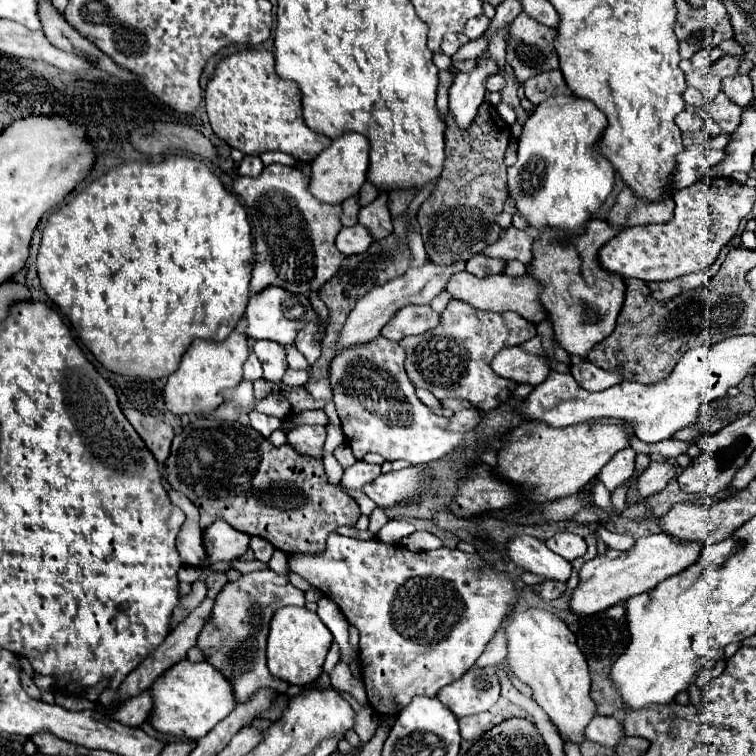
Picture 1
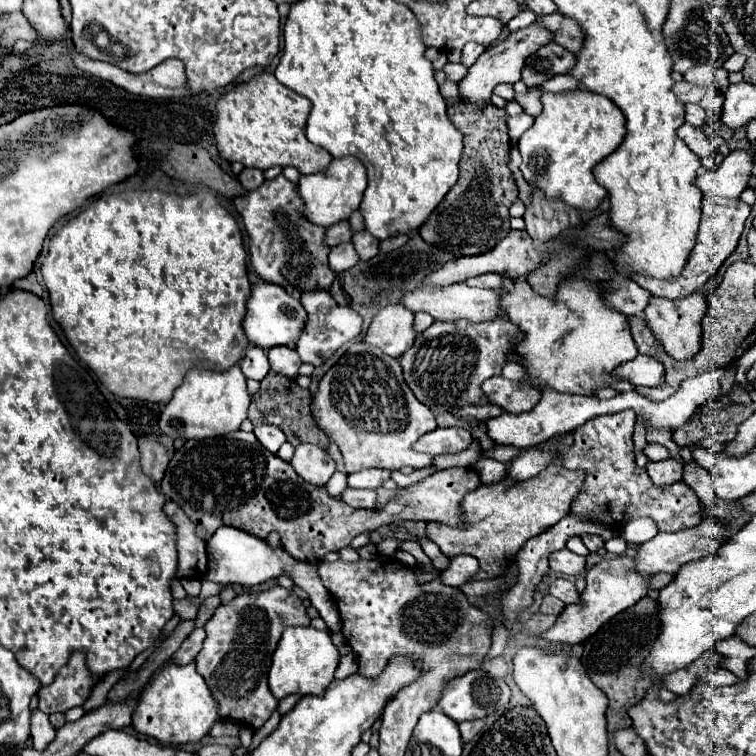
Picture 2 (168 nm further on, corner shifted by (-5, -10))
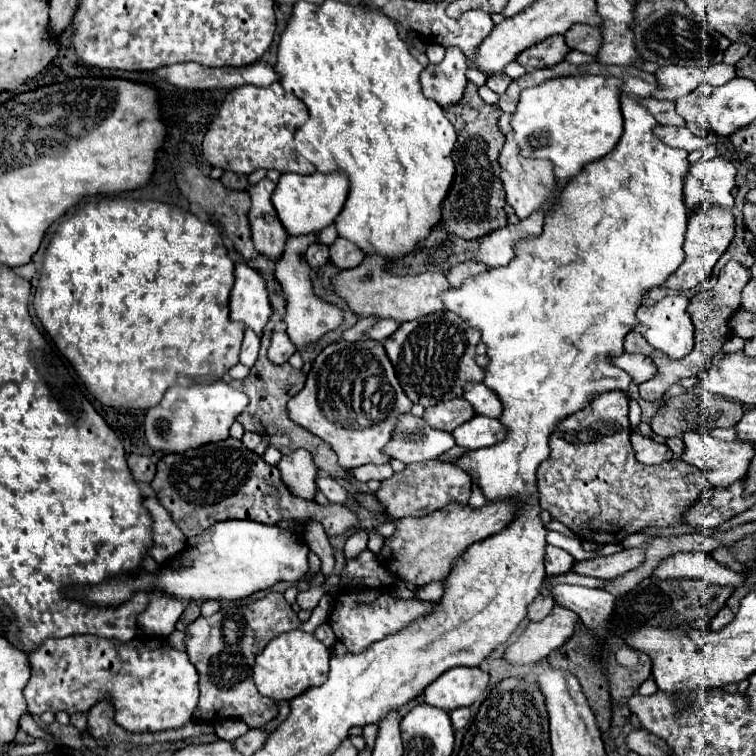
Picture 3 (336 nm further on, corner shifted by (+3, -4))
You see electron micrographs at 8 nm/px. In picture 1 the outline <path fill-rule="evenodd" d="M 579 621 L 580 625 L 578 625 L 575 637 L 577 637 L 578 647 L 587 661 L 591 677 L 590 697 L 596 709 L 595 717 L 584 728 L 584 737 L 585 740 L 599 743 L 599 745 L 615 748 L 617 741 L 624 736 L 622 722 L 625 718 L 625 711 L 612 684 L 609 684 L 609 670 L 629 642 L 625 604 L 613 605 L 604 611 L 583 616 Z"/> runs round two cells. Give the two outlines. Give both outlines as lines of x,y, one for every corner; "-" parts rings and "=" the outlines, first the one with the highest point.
625,604
613,605
592,615
580,618
580,625
576,631
577,644
587,661
589,675
591,677
590,697
595,704
596,714
600,716
614,716
618,722
623,722
625,711
622,702
614,692
612,684
609,684
609,670
616,658
620,657
629,642
627,618
625,616
=
595,714
592,721
589,721
588,726
584,728
585,740
611,748
615,748
622,736
624,736
623,724
614,716

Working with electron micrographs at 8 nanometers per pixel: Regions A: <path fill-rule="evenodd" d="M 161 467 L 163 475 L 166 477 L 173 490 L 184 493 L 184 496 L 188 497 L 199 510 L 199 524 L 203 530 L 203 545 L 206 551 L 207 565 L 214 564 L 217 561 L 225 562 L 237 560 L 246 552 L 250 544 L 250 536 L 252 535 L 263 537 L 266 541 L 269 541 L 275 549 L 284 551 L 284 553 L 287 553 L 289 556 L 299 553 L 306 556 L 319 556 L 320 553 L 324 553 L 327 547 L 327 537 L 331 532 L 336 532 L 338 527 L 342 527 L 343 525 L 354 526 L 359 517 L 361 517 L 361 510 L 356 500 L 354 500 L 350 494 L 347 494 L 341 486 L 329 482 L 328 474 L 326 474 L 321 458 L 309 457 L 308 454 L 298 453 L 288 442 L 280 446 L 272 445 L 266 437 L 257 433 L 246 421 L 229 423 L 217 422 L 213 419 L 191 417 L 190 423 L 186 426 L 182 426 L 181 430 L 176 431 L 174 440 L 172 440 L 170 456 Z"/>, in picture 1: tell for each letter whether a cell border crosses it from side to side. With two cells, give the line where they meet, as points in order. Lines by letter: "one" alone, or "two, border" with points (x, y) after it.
A: two, border (203, 530), (214, 520), (222, 519), (249, 536)

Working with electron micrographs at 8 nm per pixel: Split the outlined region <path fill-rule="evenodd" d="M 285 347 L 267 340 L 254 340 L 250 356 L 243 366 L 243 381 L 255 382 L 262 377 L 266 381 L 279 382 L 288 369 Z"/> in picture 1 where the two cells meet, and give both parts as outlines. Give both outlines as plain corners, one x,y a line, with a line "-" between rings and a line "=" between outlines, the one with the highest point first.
254,340
252,351
259,358
266,381
279,382
289,368
285,347
267,340
=
250,352
250,356
245,361
243,366
243,381
255,382
263,377
263,370
259,358
255,353

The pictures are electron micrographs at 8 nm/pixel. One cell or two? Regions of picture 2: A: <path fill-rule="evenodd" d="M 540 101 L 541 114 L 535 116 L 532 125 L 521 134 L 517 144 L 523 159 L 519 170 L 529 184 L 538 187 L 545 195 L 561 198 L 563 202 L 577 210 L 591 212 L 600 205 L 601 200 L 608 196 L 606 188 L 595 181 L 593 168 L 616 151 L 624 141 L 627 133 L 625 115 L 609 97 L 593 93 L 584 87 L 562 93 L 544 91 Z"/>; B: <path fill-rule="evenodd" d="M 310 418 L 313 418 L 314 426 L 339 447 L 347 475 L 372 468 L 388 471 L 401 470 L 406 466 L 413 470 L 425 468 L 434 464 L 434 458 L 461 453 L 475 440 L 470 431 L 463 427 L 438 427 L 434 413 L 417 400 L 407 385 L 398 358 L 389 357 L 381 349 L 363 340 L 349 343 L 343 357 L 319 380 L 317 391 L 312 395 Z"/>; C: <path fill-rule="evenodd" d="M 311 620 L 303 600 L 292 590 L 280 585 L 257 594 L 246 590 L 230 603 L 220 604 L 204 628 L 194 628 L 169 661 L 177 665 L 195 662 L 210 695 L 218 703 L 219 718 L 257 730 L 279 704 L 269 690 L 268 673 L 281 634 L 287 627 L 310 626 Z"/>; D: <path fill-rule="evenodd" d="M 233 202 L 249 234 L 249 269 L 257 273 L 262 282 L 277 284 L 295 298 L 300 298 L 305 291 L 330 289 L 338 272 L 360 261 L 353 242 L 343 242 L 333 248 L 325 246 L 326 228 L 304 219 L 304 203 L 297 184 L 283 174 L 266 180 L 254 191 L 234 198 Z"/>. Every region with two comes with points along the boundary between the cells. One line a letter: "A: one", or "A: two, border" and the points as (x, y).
A: one
B: two, border (437, 427), (425, 432), (412, 445), (418, 452), (434, 457)
C: two, border (204, 628), (205, 636), (202, 641), (202, 647), (194, 661)
D: two, border (330, 248), (327, 255), (327, 263), (336, 273)

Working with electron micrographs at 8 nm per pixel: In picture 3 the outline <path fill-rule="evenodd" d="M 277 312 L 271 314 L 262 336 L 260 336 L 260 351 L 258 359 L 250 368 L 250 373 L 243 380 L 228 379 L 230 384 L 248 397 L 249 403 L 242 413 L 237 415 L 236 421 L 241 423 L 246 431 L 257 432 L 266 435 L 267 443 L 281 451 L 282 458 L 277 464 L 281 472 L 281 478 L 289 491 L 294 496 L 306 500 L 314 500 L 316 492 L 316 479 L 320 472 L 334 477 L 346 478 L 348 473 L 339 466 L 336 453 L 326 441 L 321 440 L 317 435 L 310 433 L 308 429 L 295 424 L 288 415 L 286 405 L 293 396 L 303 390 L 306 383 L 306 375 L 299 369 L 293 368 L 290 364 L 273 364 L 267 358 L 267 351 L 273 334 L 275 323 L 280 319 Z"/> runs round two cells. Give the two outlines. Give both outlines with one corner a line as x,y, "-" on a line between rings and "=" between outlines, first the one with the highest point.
277,312
271,314
270,321
267,323
262,336
260,336
260,351
258,359
250,368
250,373
243,380
228,379
230,384
248,397
249,403
242,413
237,415
236,421
241,423
246,431
257,432
266,435
267,443
274,446
282,454
287,455
297,449
305,449
313,456
314,464
317,465
319,472
334,477
346,478
348,473
339,466
336,453
326,441
321,440
317,435
310,433
308,429
295,424
288,415
286,405
293,396
303,390
306,383
306,375
299,369
293,368
290,364
273,364
267,358
267,351
273,334
275,323
280,319
=
297,449
287,455
282,454
281,461
276,466
281,472
281,478
294,496
306,500
314,500
316,479
320,472
314,464
313,456
305,449

